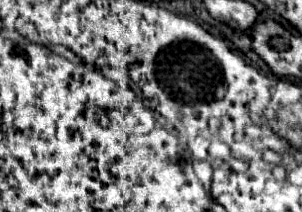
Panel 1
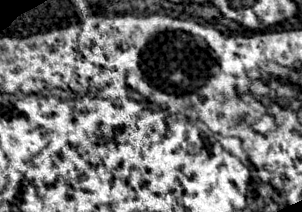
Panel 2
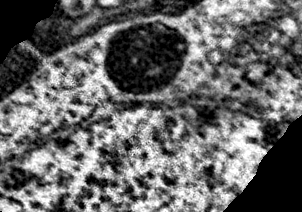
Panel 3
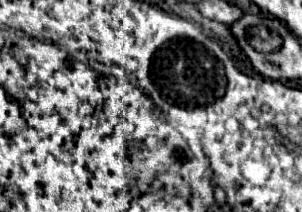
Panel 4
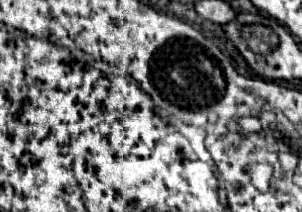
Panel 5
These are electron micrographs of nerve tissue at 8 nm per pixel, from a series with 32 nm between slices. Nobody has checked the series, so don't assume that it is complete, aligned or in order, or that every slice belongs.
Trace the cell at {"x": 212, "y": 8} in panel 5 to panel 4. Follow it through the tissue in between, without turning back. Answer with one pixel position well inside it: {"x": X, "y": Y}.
{"x": 214, "y": 8}

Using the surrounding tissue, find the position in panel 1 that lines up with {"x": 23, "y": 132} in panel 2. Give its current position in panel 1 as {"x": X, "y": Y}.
{"x": 19, "y": 74}

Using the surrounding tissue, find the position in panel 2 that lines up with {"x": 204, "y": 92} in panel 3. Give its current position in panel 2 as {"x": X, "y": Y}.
{"x": 214, "y": 121}

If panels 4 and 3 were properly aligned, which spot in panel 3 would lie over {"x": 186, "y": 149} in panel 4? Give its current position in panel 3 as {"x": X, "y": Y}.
{"x": 203, "y": 107}

